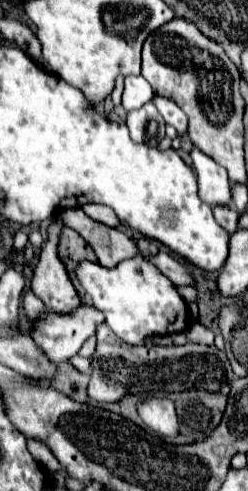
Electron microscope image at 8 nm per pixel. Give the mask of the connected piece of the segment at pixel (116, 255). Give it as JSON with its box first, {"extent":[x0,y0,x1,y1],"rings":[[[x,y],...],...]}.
{"extent":[61,209,139,267],"rings":[[[65,209],[61,215],[65,225],[75,229],[95,249],[103,267],[115,267],[119,261],[139,255],[137,243],[131,237],[115,227],[93,221],[81,209]]]}

